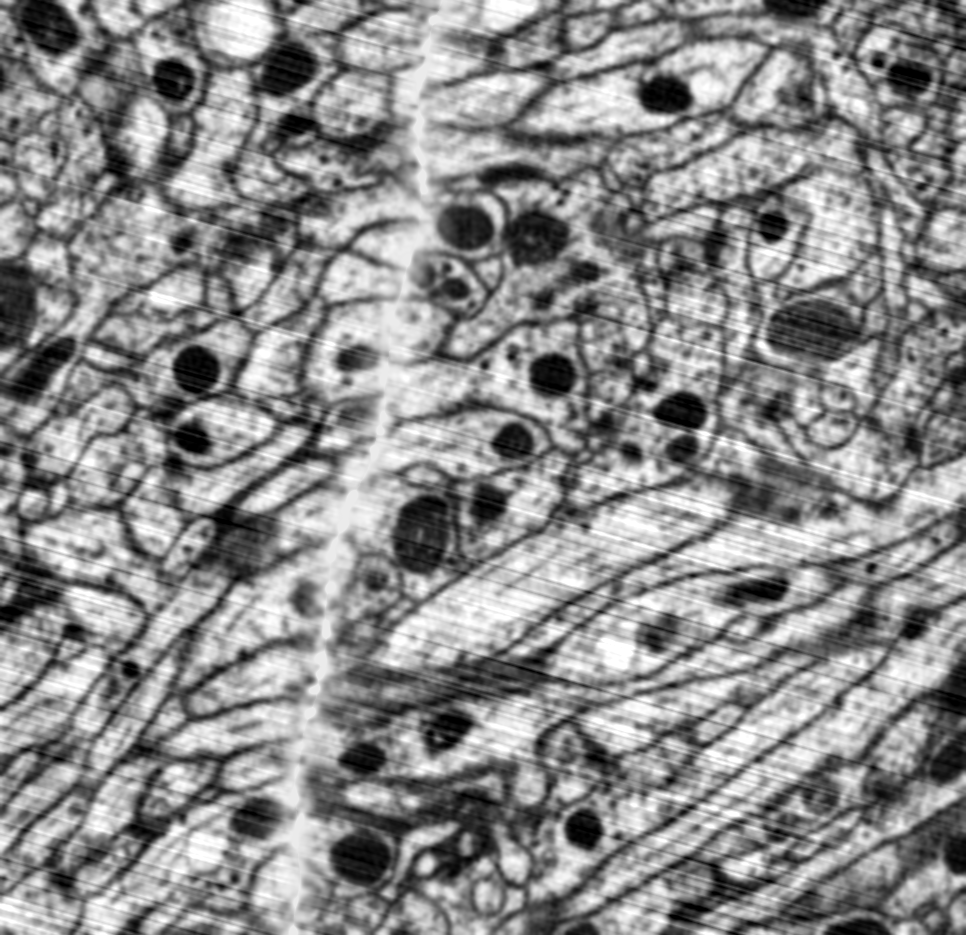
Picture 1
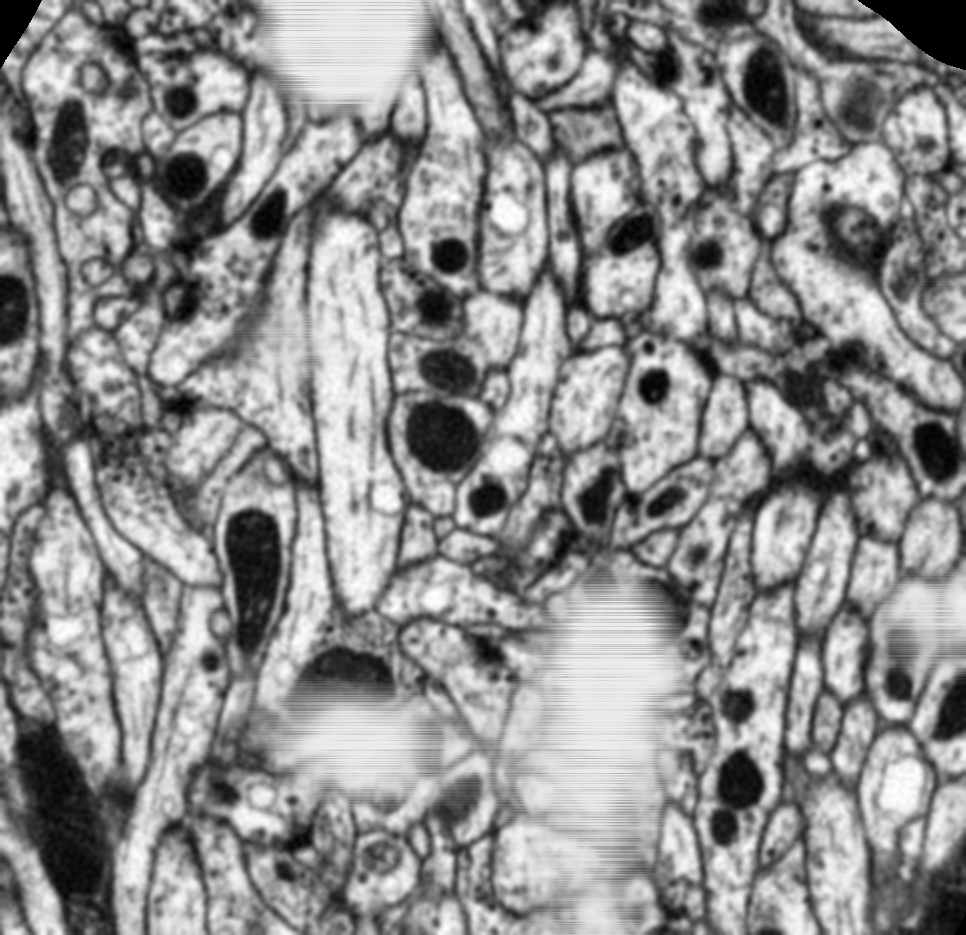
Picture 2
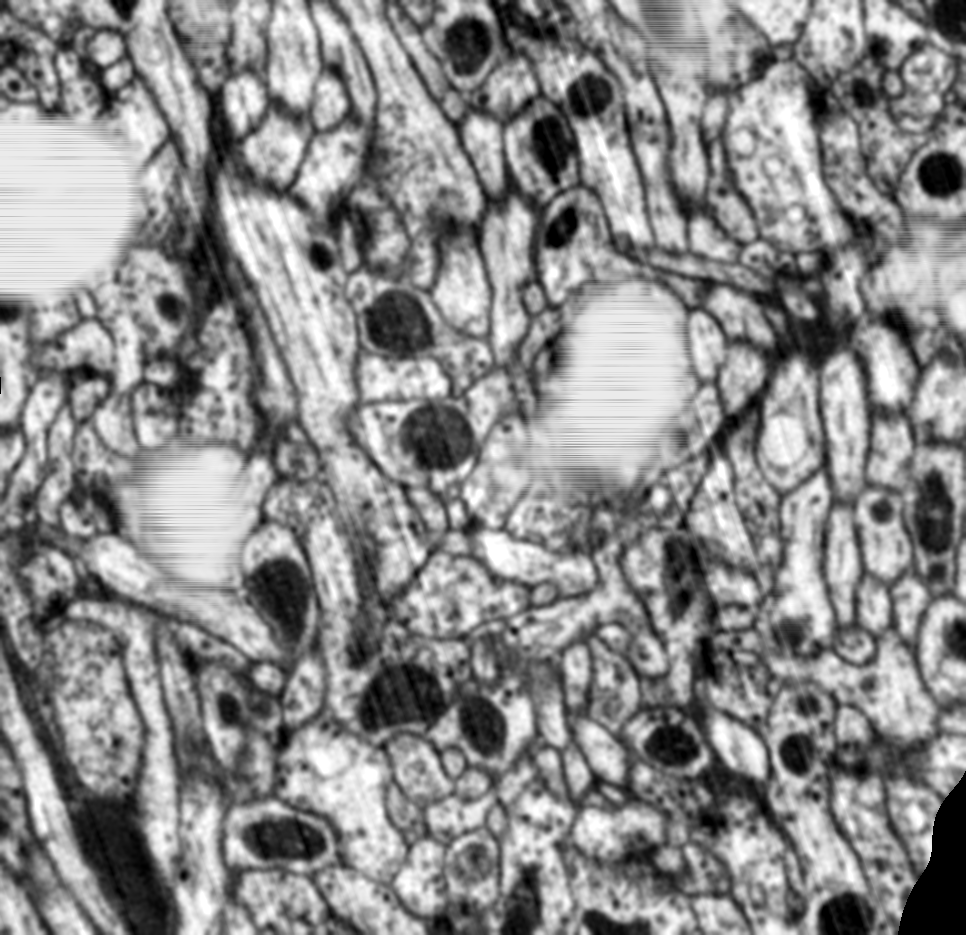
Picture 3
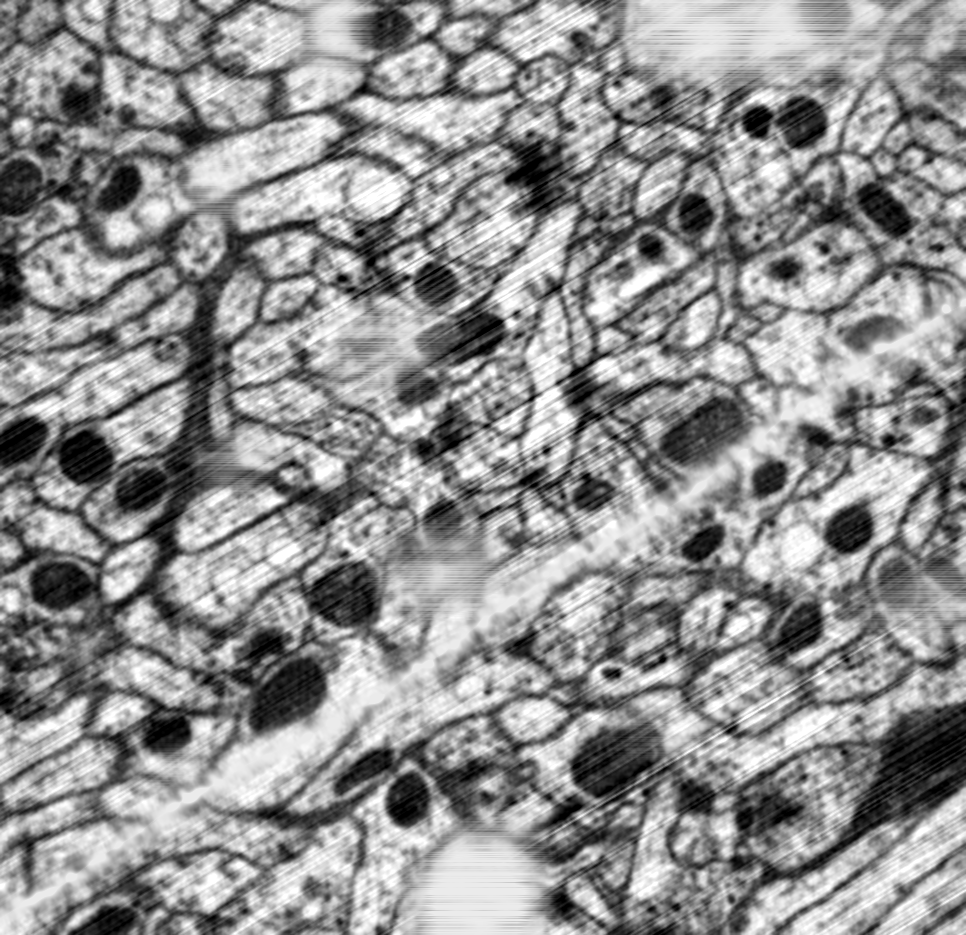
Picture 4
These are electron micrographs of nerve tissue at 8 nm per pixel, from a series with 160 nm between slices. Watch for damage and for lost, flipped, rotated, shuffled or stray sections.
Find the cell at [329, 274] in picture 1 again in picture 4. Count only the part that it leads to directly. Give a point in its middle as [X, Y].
[284, 299]

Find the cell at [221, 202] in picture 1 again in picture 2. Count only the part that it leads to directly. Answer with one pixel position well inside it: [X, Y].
[842, 301]

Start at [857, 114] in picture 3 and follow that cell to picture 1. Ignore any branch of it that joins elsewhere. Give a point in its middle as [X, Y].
[87, 162]

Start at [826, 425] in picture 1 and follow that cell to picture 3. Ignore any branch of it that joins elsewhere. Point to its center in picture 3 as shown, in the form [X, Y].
[417, 771]

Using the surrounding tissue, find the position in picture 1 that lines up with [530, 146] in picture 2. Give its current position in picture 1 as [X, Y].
[174, 578]

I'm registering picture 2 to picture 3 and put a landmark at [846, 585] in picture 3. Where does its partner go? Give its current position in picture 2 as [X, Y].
[810, 663]

